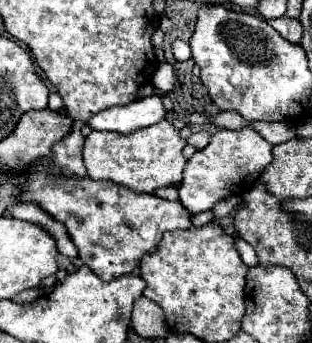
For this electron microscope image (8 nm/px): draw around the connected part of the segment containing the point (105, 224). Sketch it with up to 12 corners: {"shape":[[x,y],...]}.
{"shape":[[84,123],[30,168],[20,202],[60,220],[102,280],[132,274],[180,202],[90,180]]}

